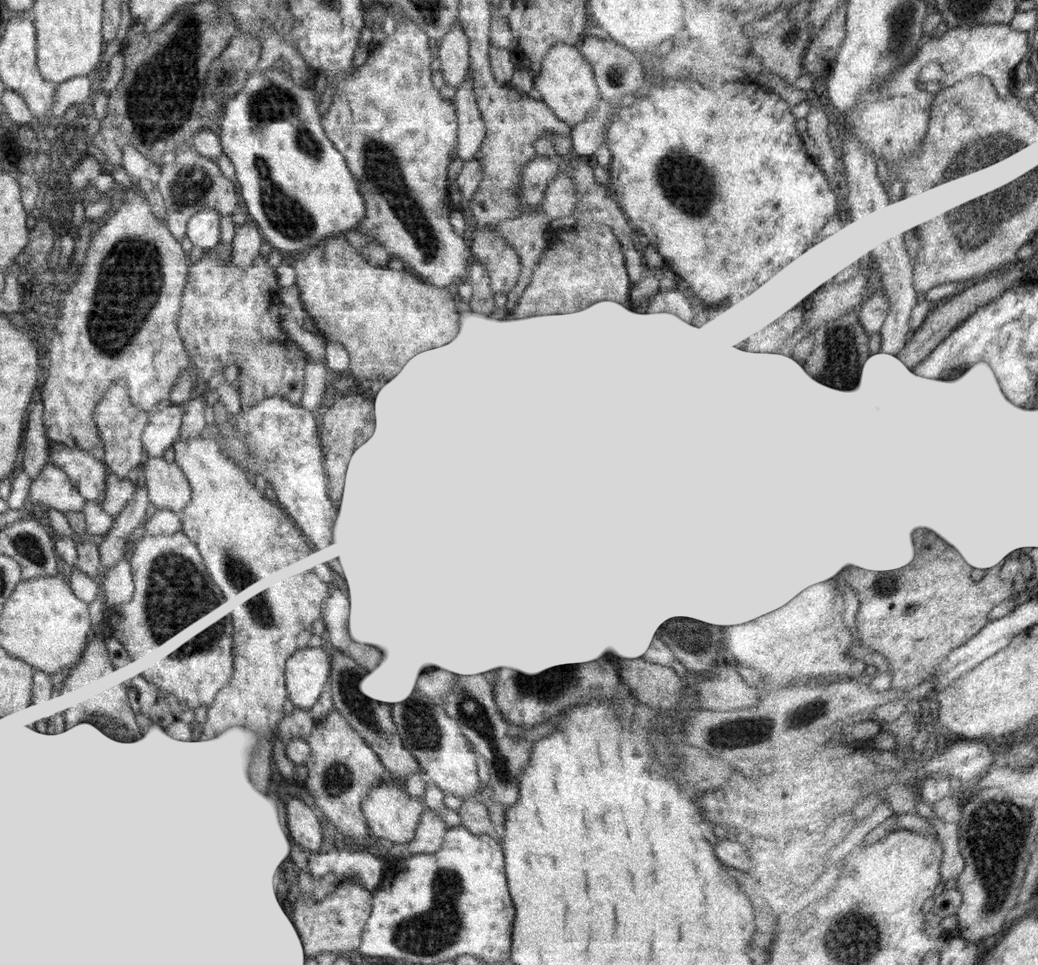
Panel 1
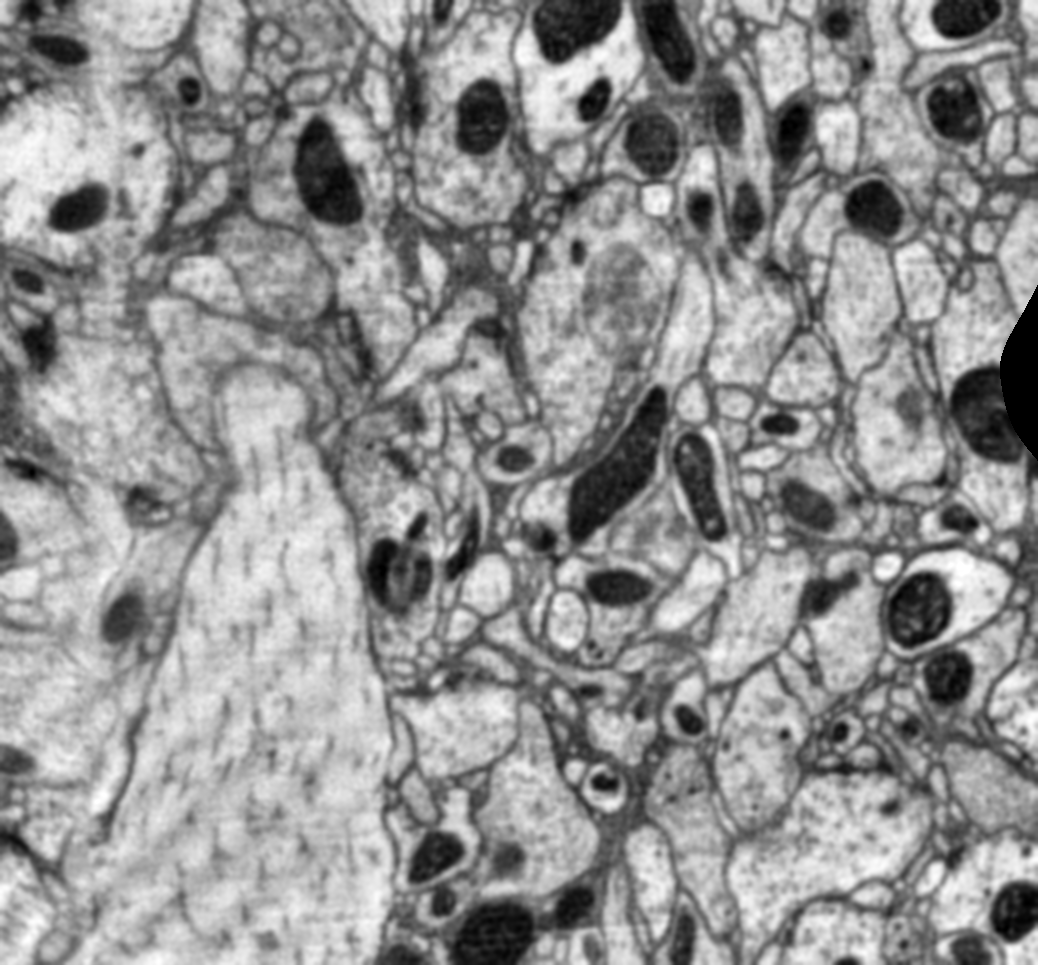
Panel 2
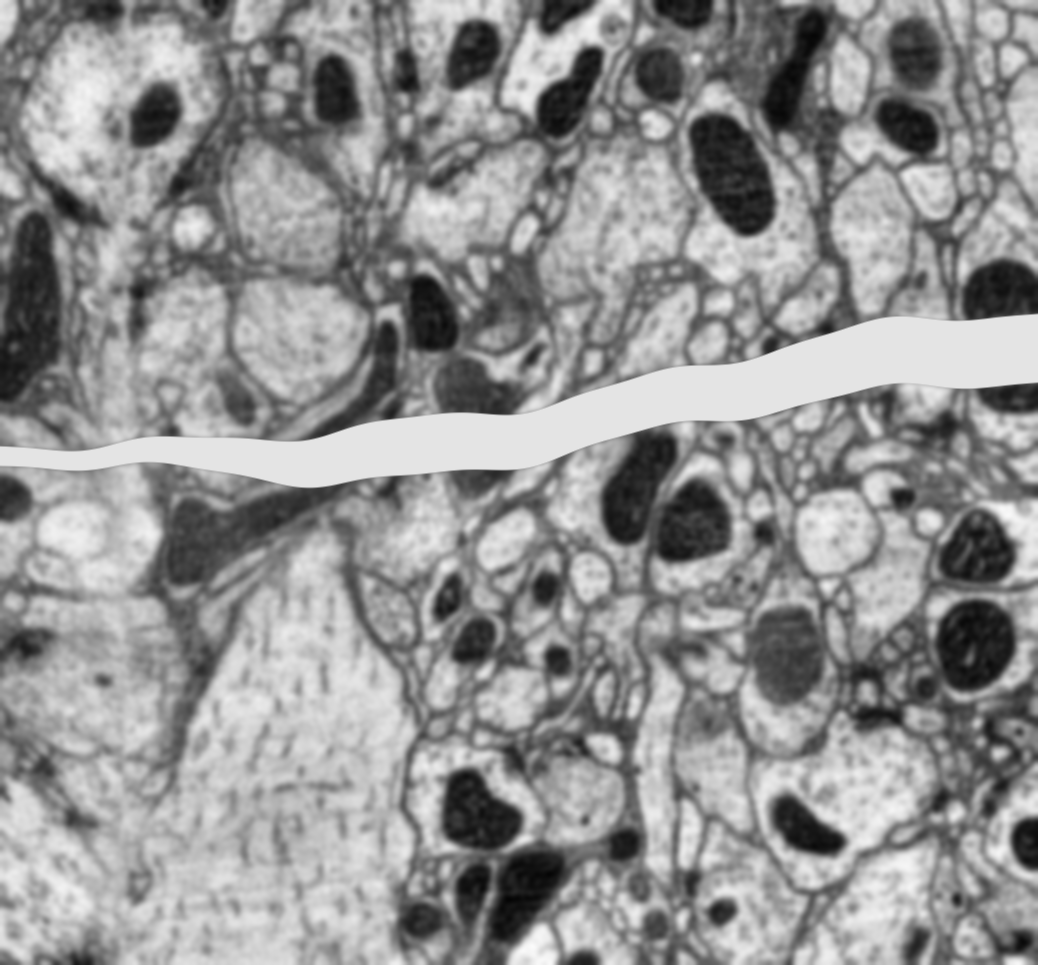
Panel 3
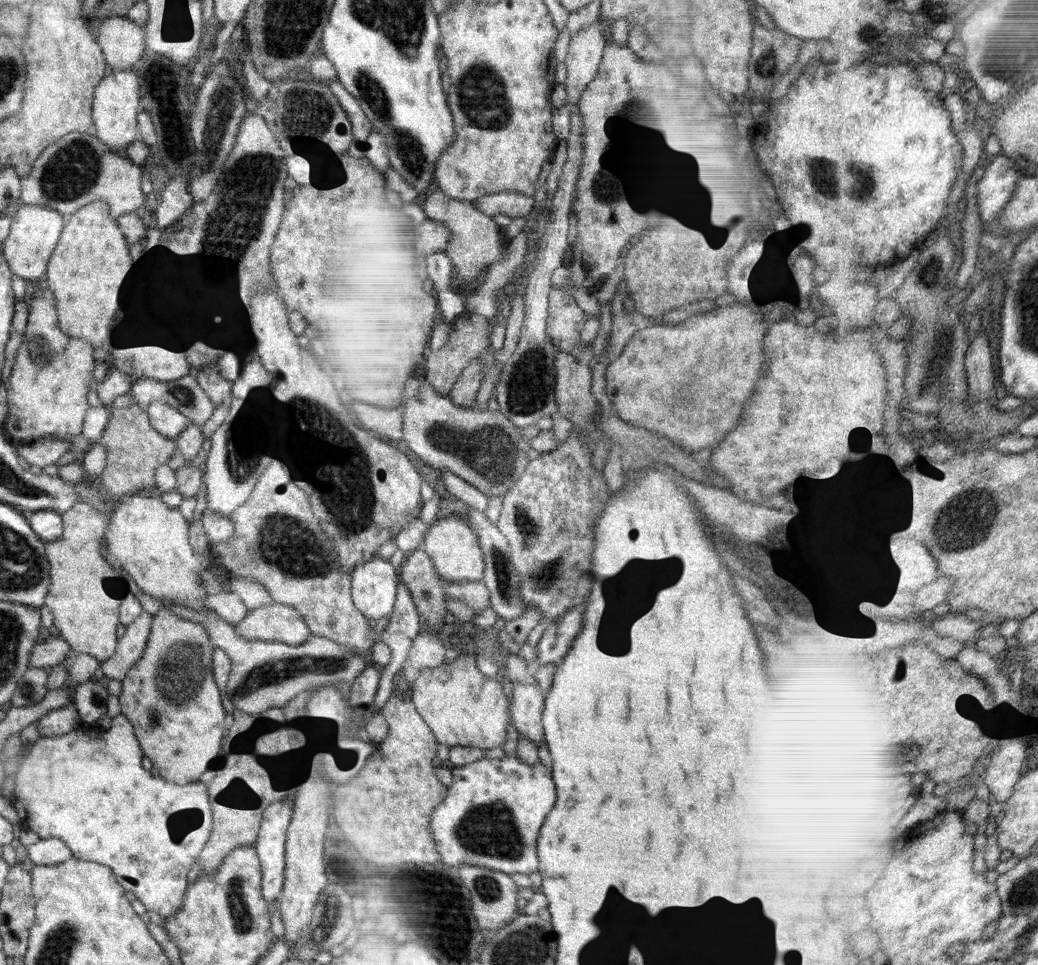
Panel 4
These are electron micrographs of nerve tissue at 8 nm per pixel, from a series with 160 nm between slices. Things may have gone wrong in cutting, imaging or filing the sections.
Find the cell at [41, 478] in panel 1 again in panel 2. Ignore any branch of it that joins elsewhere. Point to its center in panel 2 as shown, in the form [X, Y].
[766, 458]

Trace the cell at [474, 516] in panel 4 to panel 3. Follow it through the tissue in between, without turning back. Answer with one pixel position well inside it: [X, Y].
[443, 604]

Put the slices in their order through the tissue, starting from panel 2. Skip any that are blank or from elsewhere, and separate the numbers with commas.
2, 4, 3, 1

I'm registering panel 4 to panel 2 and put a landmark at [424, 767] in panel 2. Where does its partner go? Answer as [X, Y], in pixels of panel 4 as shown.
[508, 744]

